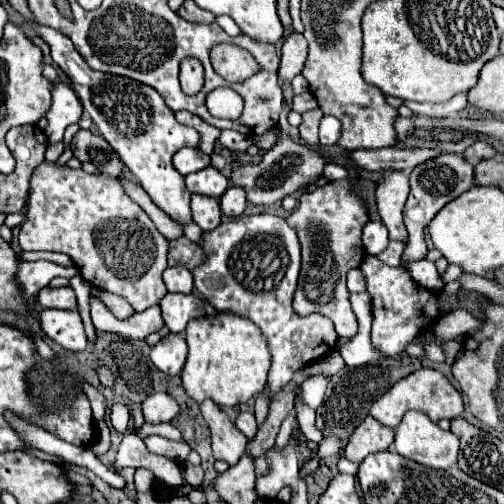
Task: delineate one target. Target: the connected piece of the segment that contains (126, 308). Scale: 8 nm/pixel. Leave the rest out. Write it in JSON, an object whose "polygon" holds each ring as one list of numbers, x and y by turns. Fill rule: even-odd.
{"polygon":[[92,288,90,292,96,292,96,296,100,296,100,300,104,300,104,304,110,308,110,312,112,312,116,318,122,318,122,320,124,320,124,318,128,318,128,316,134,314,132,306,130,306,124,298,116,296,116,294,100,292,100,290,96,290,96,288]]}

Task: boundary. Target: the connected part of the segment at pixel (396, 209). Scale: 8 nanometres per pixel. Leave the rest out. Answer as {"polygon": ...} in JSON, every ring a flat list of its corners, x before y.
{"polygon":[[392,172,382,178,382,182,376,188,376,202,382,216,382,222,386,224,390,232,390,240,406,240,408,232,402,222,402,210,408,198,410,186,408,186,408,174,406,172]]}

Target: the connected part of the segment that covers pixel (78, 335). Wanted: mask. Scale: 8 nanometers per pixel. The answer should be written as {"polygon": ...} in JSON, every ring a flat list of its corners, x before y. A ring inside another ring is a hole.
{"polygon":[[42,310,40,328,66,350,80,352,86,348,86,334,78,310]]}

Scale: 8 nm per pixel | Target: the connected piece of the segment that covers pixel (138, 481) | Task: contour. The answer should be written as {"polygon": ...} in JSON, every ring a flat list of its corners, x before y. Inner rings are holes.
{"polygon":[[137,468,134,474,134,484,135,490,138,491,145,491,146,485,149,485,149,490,151,489,152,480,150,477,153,477,153,482,155,480,154,475,150,470,145,468]]}

